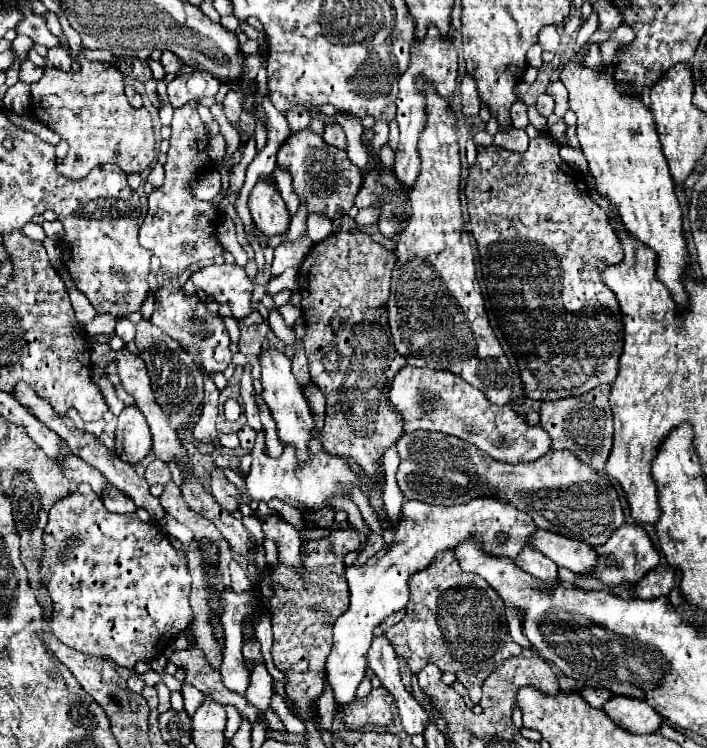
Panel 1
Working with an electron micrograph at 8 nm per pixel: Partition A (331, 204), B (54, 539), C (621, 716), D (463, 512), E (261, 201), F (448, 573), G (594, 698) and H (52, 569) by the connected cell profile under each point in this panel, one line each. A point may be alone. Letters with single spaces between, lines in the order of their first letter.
A
B H
C
D
E
F
G

